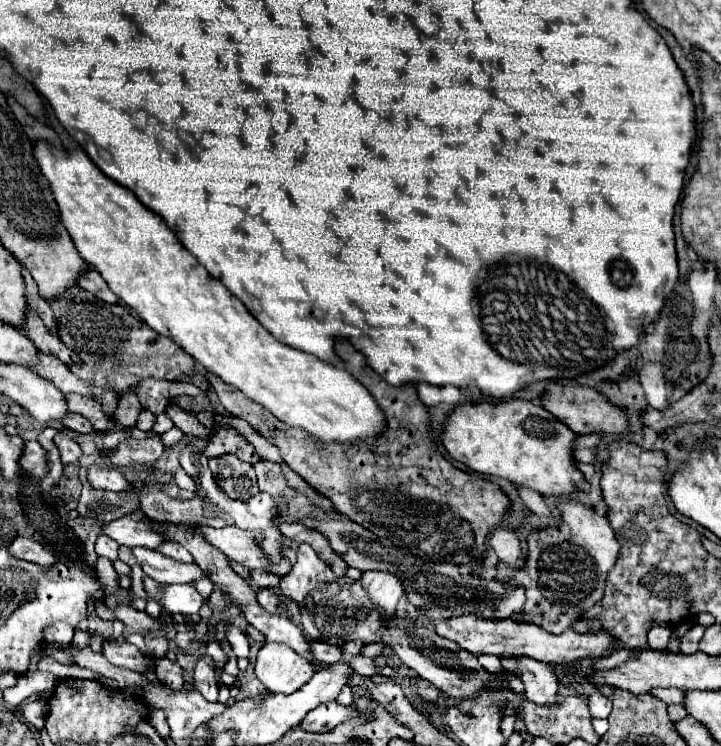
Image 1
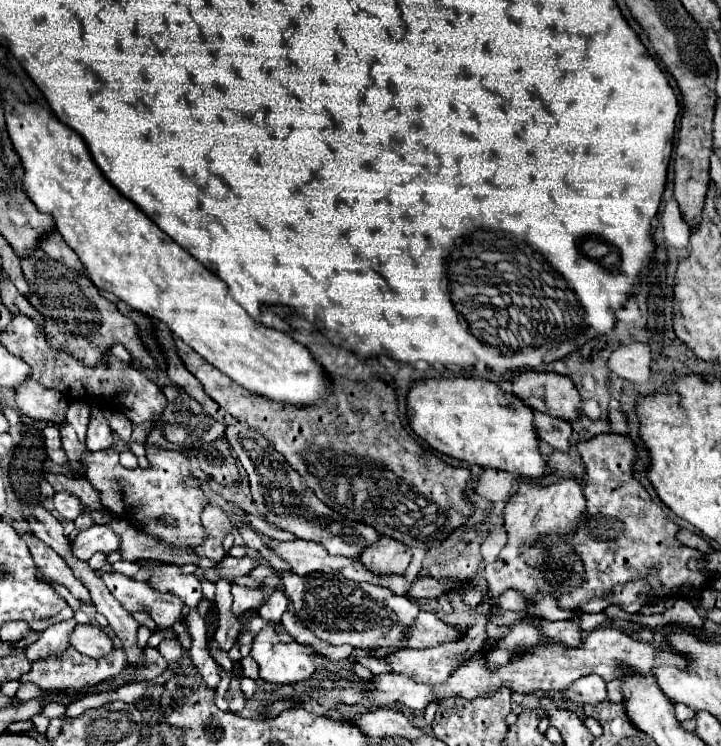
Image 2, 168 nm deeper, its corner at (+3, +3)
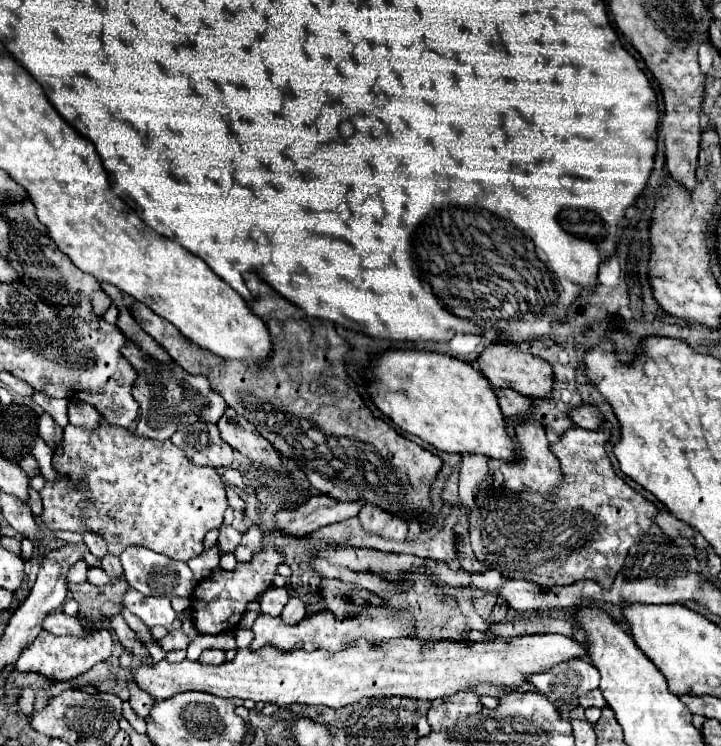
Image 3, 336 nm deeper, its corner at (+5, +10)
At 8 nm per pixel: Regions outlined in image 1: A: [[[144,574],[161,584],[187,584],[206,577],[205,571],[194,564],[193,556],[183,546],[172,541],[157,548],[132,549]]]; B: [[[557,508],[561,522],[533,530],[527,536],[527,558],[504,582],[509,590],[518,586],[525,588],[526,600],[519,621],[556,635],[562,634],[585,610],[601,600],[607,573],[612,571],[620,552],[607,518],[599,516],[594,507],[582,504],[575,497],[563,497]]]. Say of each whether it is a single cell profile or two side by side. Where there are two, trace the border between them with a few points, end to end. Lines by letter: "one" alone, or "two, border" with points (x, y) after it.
A: two, border (154, 550), (172, 559), (193, 563)
B: one

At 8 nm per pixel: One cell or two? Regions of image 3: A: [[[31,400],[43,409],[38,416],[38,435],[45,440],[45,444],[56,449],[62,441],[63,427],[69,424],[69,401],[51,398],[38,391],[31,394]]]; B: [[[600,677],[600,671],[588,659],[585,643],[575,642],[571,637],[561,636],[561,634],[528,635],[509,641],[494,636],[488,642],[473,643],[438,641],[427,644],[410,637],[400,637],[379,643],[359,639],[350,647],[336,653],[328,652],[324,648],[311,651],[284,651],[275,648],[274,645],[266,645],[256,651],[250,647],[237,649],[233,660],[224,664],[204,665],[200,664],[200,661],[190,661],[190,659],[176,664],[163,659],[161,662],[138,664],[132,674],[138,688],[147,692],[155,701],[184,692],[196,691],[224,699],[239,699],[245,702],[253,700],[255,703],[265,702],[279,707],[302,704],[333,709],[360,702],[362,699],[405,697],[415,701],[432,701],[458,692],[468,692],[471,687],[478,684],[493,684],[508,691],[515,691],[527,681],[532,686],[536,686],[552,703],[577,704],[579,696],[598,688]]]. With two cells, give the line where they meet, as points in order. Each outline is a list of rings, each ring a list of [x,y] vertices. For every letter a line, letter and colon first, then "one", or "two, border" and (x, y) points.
A: two, border (43, 411), (46, 411), (62, 427)
B: two, border (587, 659), (566, 659), (545, 671), (535, 672), (527, 680)

